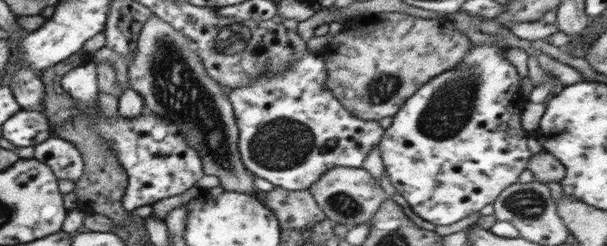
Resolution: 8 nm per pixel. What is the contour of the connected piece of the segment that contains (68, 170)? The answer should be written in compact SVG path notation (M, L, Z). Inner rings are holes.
M53 135L35 145L34 155L40 163L48 165L59 180L75 182L82 176L82 154L71 141Z

